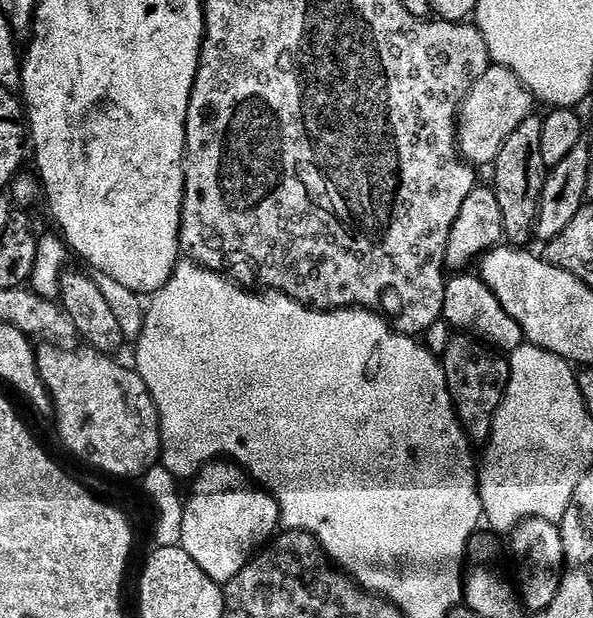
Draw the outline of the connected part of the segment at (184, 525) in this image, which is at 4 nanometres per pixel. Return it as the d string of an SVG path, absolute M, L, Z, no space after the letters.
M232 462L205 463L194 479L192 493L180 516L178 544L211 580L224 586L235 579L257 549L277 531L280 505L273 495L250 482L243 467Z

